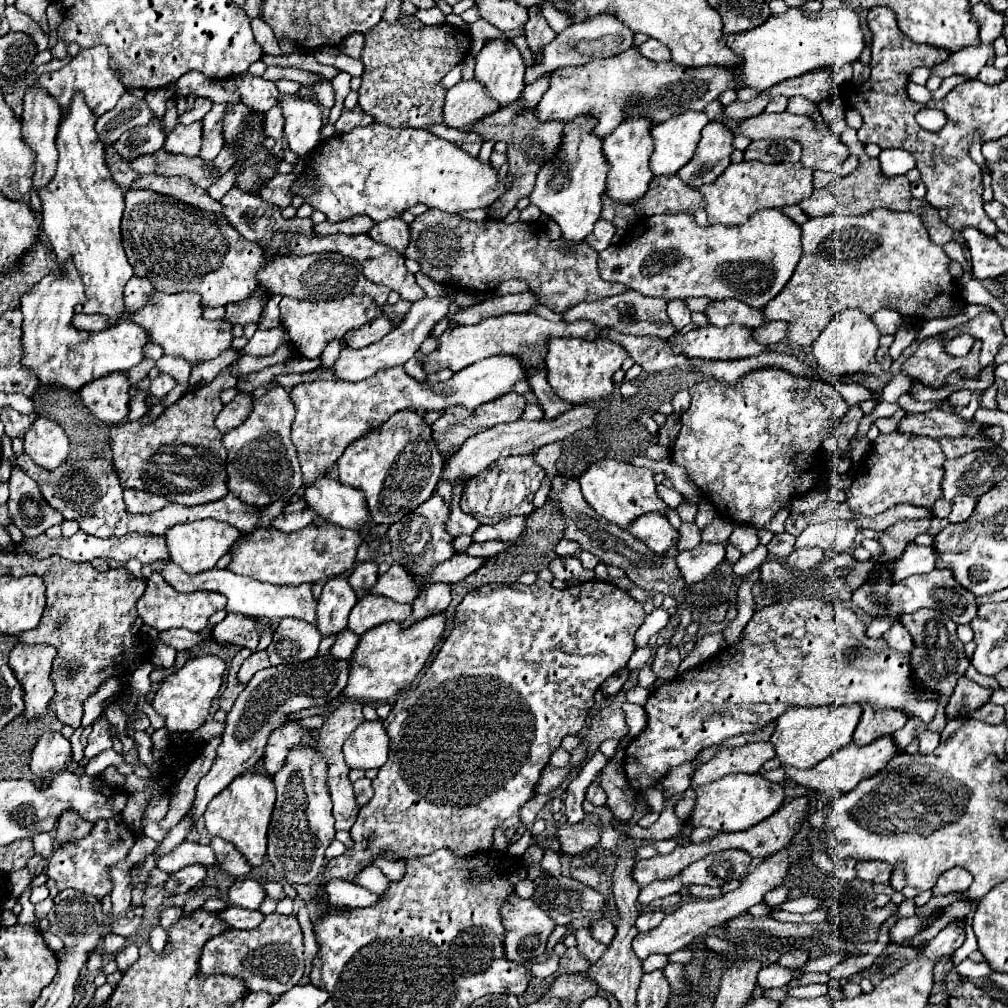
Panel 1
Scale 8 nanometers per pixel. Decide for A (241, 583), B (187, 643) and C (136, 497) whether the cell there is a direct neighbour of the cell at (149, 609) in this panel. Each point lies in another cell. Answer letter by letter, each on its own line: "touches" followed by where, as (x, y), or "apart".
A: touches (194, 591)
B: touches (183, 628)
C: apart

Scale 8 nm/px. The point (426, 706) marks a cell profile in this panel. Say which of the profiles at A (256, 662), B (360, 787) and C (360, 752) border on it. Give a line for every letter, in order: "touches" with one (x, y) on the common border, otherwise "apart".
A: apart
B: touches (371, 797)
C: touches (388, 744)

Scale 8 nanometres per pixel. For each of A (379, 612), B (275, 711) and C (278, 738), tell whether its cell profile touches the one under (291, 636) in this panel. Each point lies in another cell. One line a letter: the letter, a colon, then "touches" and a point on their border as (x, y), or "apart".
A: apart
B: touches (294, 662)
C: apart

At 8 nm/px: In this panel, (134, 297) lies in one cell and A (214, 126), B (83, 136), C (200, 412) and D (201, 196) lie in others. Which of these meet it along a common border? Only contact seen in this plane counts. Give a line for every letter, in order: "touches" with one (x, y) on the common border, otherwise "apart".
A: apart
B: touches (123, 294)
C: apart
D: apart

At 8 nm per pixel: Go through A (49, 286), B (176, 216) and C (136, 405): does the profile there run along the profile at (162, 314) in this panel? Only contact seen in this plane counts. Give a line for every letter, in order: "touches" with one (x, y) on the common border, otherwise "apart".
A: touches (141, 327)
B: touches (183, 291)
C: apart

